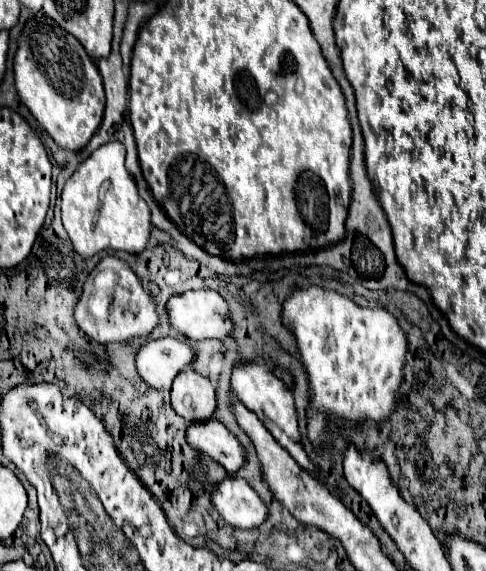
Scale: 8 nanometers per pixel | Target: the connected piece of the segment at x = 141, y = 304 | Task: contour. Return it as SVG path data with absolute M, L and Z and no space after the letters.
M118 257L102 259L102 271L96 267L82 287L82 293L74 307L74 319L78 327L98 343L128 341L148 335L158 325L158 313L152 297L142 289L134 271Z

